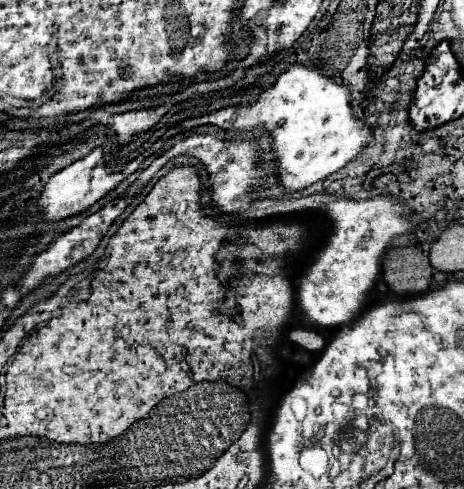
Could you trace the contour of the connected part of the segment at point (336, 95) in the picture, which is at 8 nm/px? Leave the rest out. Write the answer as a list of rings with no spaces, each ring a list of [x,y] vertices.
[[[300,62],[290,64],[274,84],[262,88],[256,102],[220,108],[182,122],[186,128],[200,124],[216,124],[220,128],[238,130],[264,126],[274,138],[278,178],[290,190],[302,190],[334,174],[346,166],[348,160],[358,156],[368,144],[372,144],[376,134],[376,130],[364,122],[364,118],[356,118],[348,84],[338,84],[332,76],[322,76],[320,68]]]

